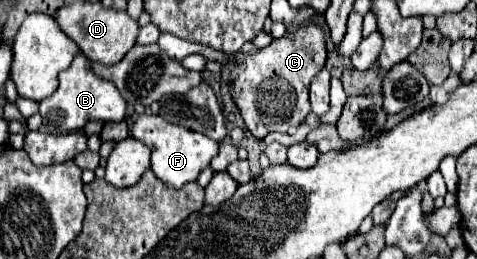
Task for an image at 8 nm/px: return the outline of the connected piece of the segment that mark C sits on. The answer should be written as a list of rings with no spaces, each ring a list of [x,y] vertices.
[[[317,25],[289,29],[285,37],[273,39],[269,47],[255,53],[243,53],[229,73],[231,97],[255,139],[265,139],[269,133],[287,133],[291,125],[299,125],[311,113],[309,83],[325,67],[325,33]]]

